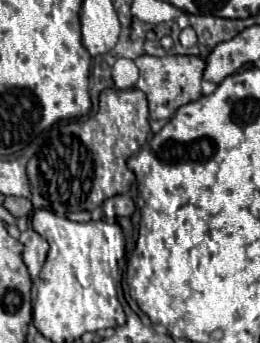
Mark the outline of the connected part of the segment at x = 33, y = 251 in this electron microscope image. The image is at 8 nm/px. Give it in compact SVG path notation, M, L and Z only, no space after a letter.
M28 227L22 235L20 235L20 243L24 245L24 263L30 271L32 277L38 277L38 273L42 271L42 265L46 261L48 255L48 243L32 229Z

